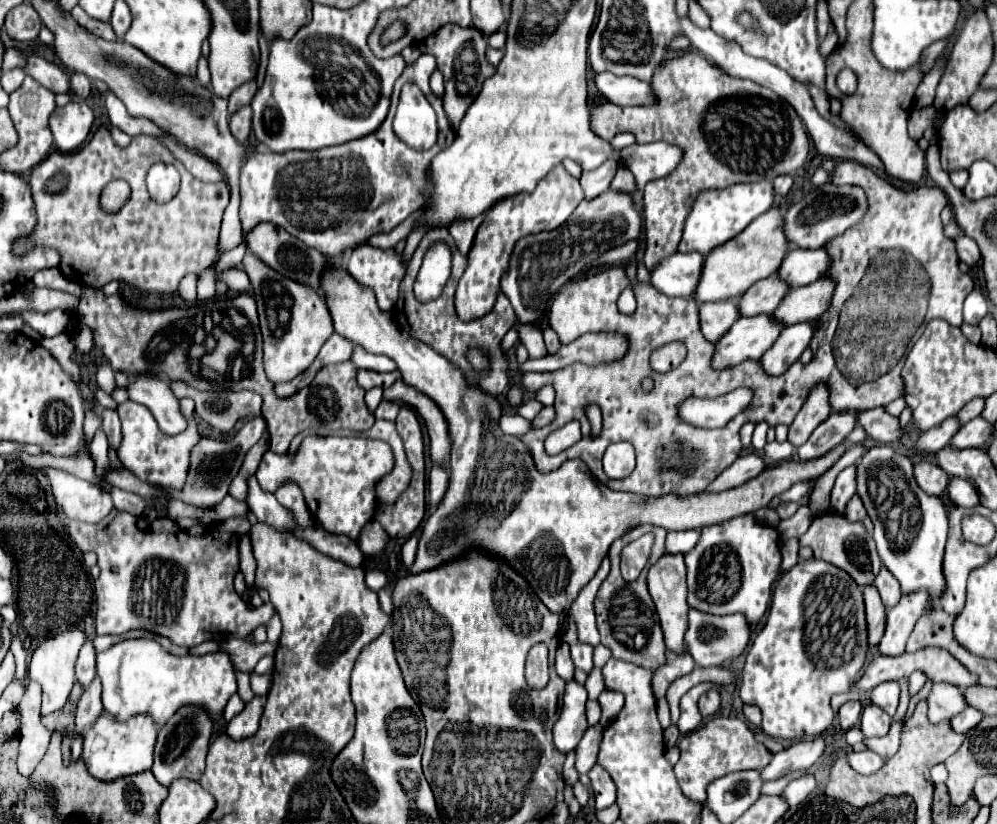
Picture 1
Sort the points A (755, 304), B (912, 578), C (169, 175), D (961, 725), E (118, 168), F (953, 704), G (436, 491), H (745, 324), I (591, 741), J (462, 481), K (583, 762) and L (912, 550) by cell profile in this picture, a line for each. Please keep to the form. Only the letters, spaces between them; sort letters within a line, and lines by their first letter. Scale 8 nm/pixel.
A
B L
C
D
E
F
G
H
I K
J

